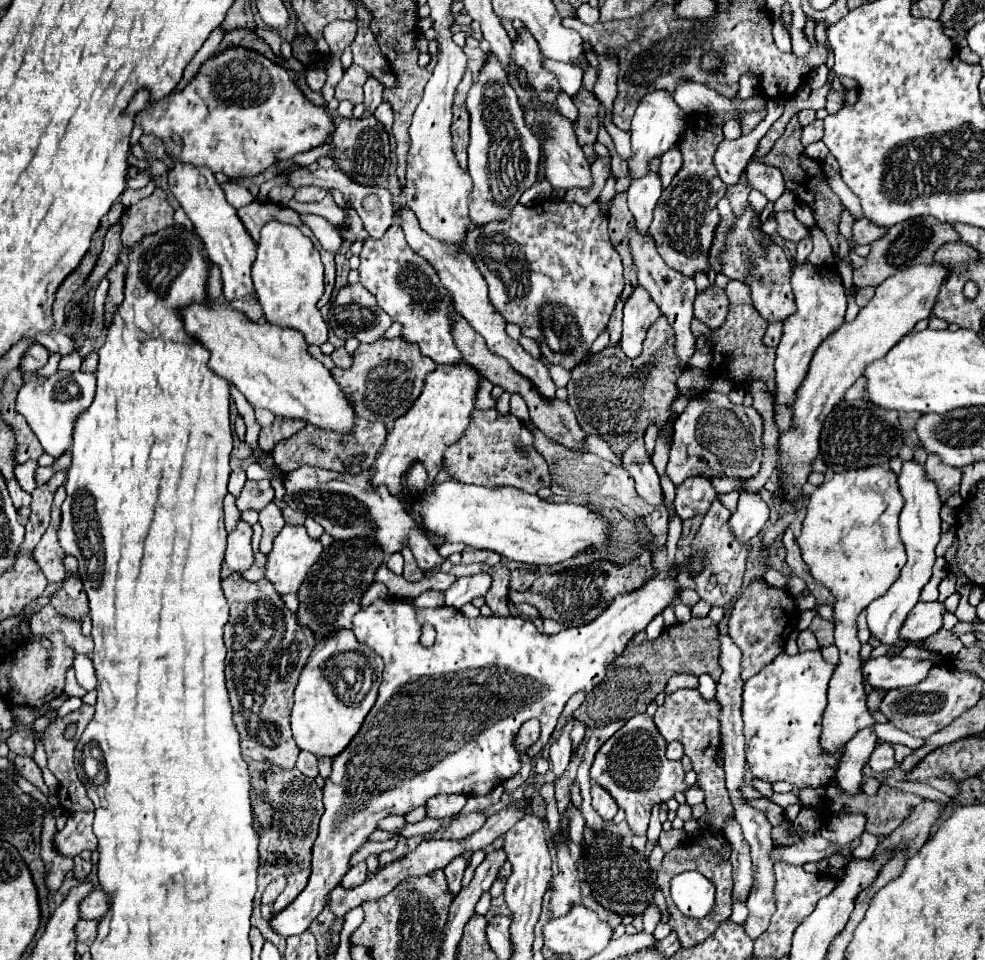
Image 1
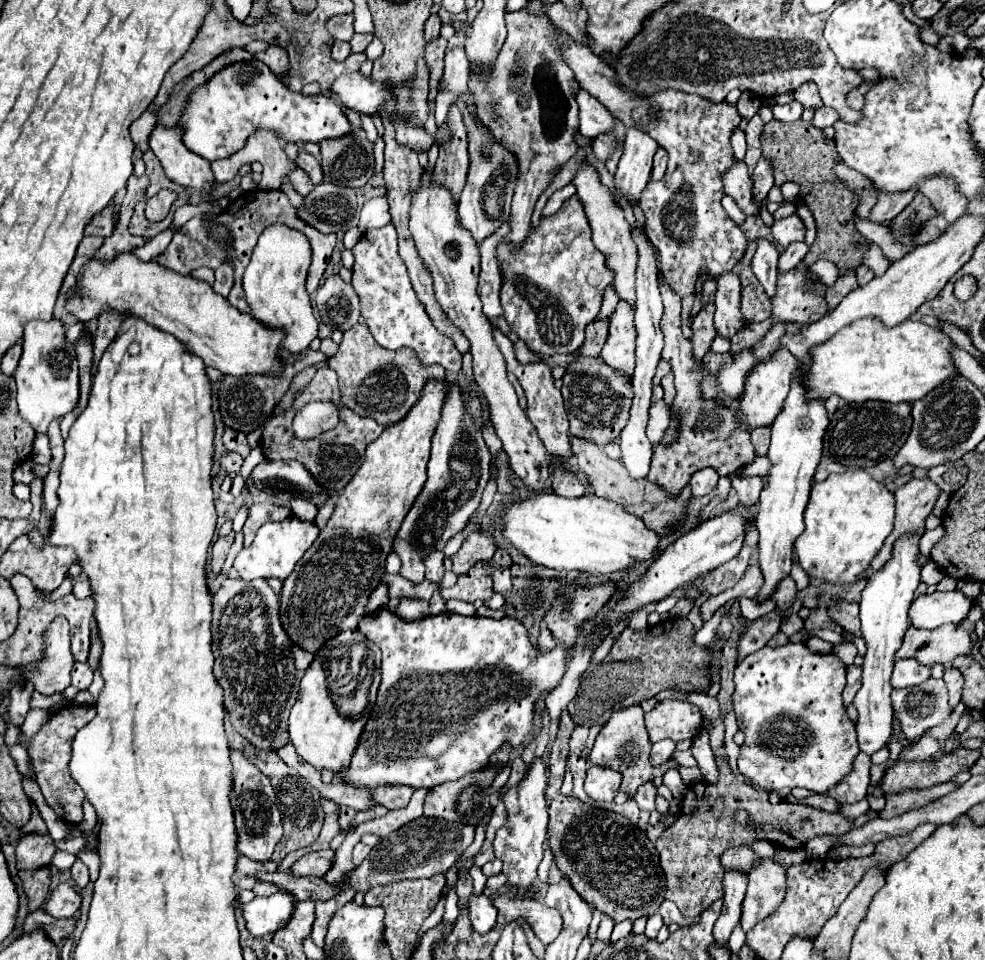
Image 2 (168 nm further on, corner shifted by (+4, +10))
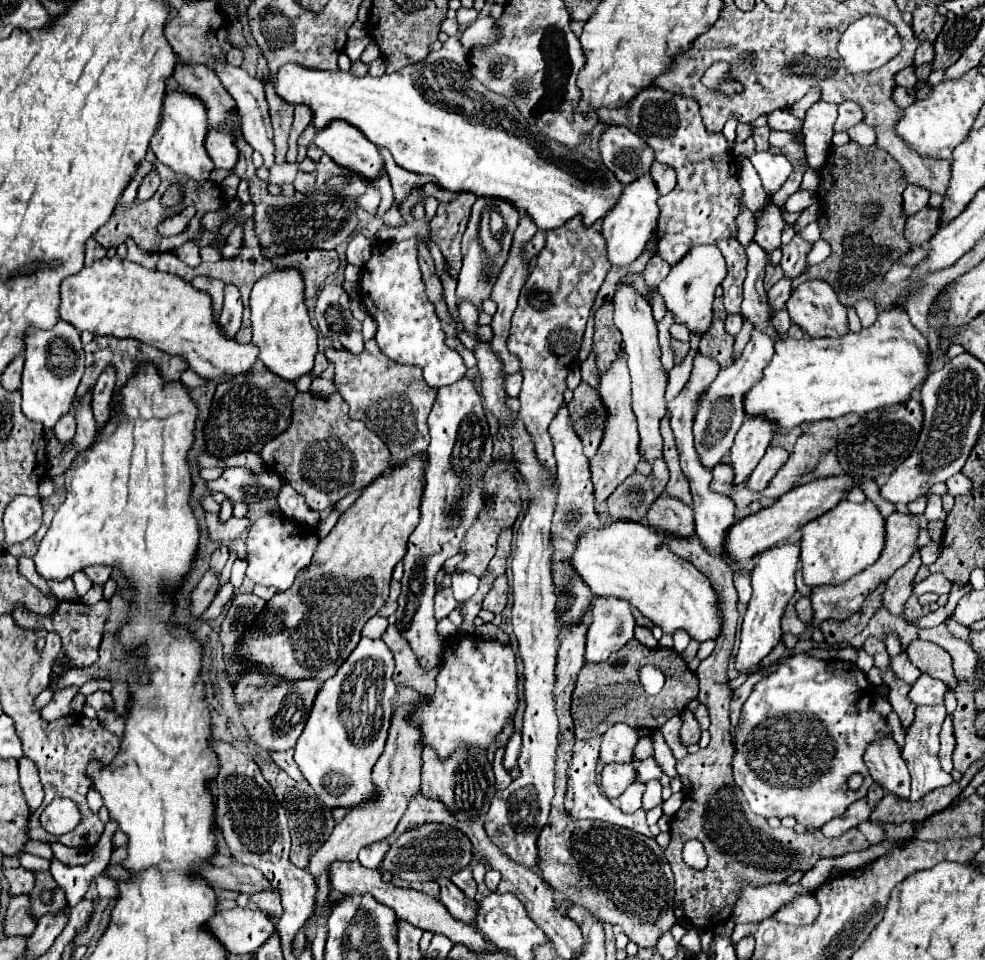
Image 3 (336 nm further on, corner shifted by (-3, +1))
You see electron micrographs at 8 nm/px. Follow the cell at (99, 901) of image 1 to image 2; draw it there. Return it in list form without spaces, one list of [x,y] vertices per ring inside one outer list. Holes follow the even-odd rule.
[[[63,882],[51,892],[51,898],[45,902],[43,908],[57,918],[69,918],[81,908],[81,902],[83,902],[81,892]]]

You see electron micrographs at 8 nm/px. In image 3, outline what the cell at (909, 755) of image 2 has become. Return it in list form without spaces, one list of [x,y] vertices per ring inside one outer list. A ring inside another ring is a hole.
[[[948,717],[942,725],[942,733],[940,733],[940,763],[942,763],[942,769],[946,769],[948,773],[952,771],[952,751],[954,751],[954,745],[956,745],[956,739],[954,739],[954,729],[952,729],[952,717]]]

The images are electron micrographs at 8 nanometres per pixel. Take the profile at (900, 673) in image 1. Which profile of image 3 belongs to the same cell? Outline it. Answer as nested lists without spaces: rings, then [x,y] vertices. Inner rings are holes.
[[[920,675],[916,679],[916,683],[912,685],[910,699],[916,705],[938,705],[938,703],[944,703],[946,691],[950,691],[950,687],[946,683],[934,679],[934,677]]]

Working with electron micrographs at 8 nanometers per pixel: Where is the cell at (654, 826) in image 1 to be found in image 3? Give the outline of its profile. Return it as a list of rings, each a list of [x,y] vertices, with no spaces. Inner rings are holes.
[[[654,779],[654,781],[648,781],[648,783],[646,783],[646,791],[644,791],[644,799],[642,799],[642,809],[648,811],[648,809],[660,805],[660,803],[662,803],[660,793],[662,793],[660,781],[656,781],[656,779]]]

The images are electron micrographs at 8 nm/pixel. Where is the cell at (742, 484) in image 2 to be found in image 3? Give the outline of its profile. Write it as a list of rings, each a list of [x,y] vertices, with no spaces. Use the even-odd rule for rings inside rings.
[[[768,445],[766,455],[762,457],[760,465],[752,471],[750,479],[748,479],[748,489],[752,491],[762,491],[766,487],[766,483],[776,475],[776,471],[786,463],[788,459],[788,451],[780,445]]]

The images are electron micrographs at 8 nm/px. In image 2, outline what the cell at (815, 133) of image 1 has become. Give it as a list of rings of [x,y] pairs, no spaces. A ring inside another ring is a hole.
[[[821,106],[821,108],[815,110],[815,116],[813,116],[811,124],[813,124],[815,128],[827,128],[827,126],[831,126],[837,118],[839,118],[839,116],[837,116],[837,112],[835,112],[833,108]]]

